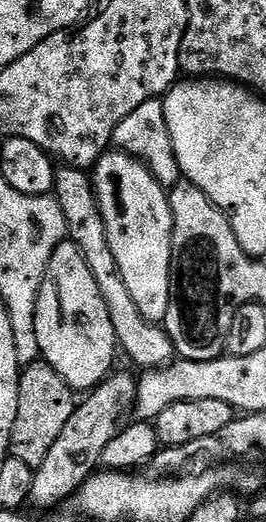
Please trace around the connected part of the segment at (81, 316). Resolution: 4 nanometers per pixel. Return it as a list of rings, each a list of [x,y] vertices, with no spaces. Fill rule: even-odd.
[[[64,240],[49,260],[49,268],[45,272],[37,300],[37,344],[42,361],[48,362],[76,392],[94,390],[112,373],[114,366],[111,365],[115,362],[115,354],[117,355],[117,343],[113,324],[109,320],[109,308],[105,308],[101,288],[97,288],[97,280],[93,280],[93,272],[89,272],[89,264],[85,264],[81,248],[77,248],[73,241]]]

